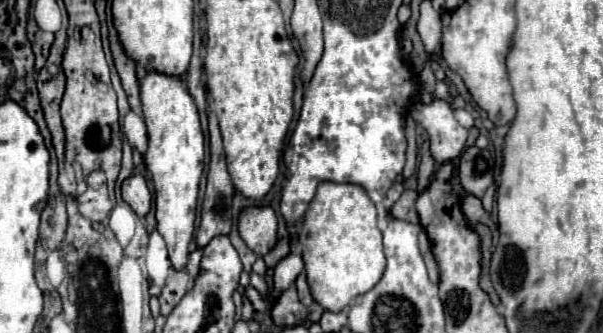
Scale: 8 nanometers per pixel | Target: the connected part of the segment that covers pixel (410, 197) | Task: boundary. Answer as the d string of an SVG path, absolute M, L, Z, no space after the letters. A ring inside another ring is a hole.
M404 190L400 200L392 206L392 216L410 224L418 224L418 214L414 208L416 198L418 198L418 190Z

